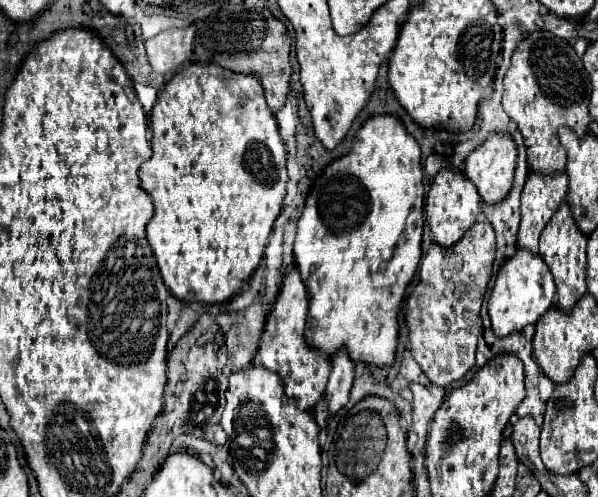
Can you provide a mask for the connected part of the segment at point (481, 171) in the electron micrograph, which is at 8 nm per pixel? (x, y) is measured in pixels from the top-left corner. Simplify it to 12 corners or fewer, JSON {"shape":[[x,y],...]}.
{"shape":[[488,134],[464,162],[464,174],[488,204],[508,194],[516,144]]}

